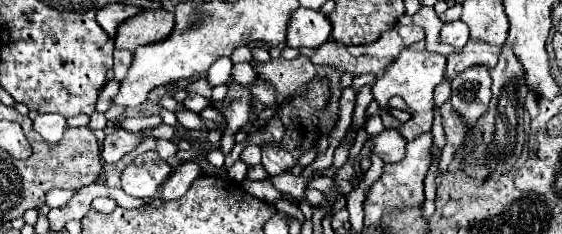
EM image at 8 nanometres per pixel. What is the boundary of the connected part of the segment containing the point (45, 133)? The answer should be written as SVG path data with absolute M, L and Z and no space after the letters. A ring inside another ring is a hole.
M40 114L36 120L34 120L34 130L44 138L48 140L50 144L58 144L64 136L64 130L66 130L66 120L58 114Z

